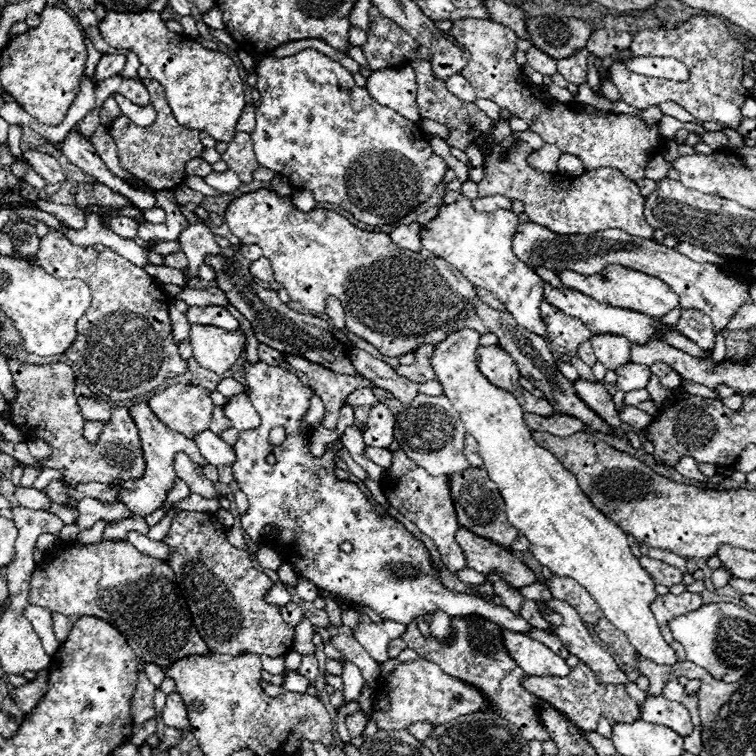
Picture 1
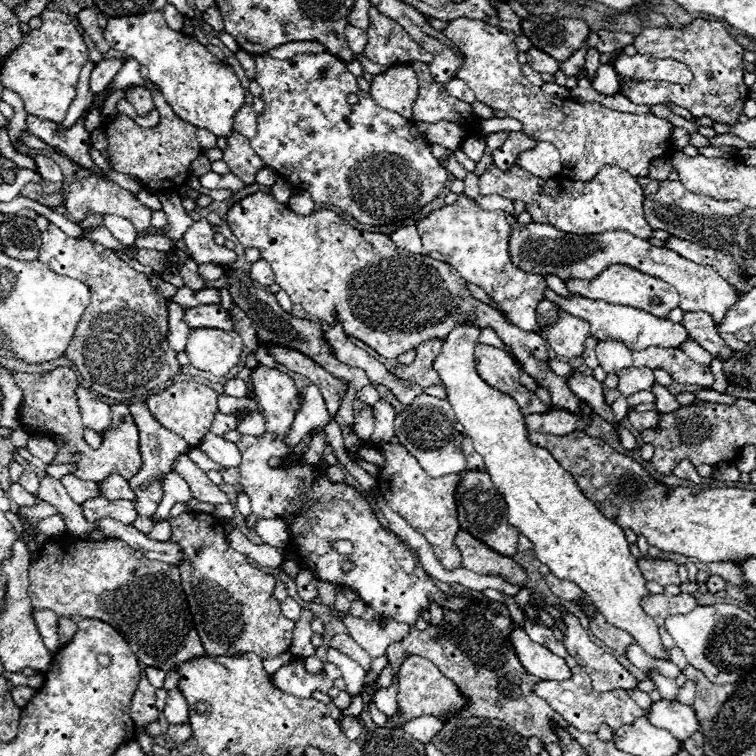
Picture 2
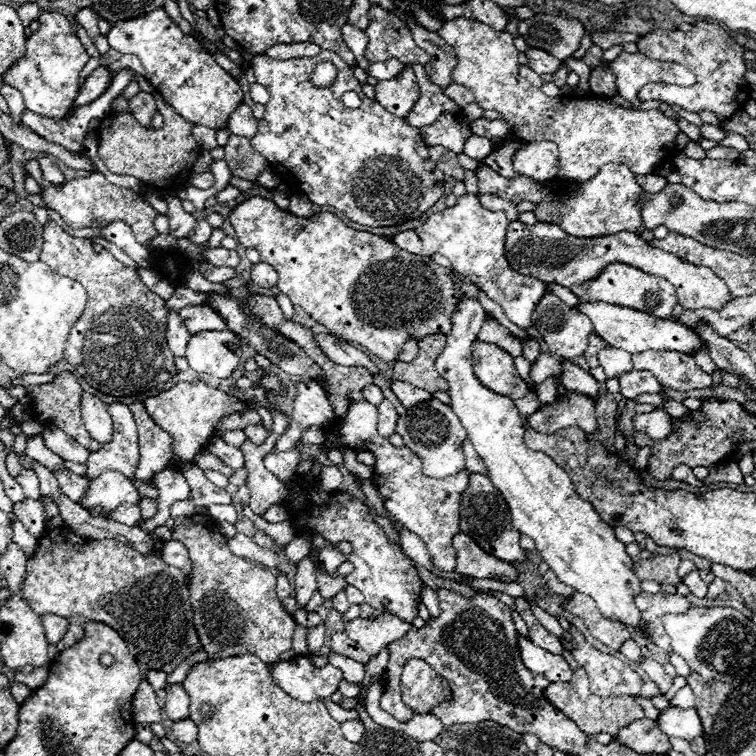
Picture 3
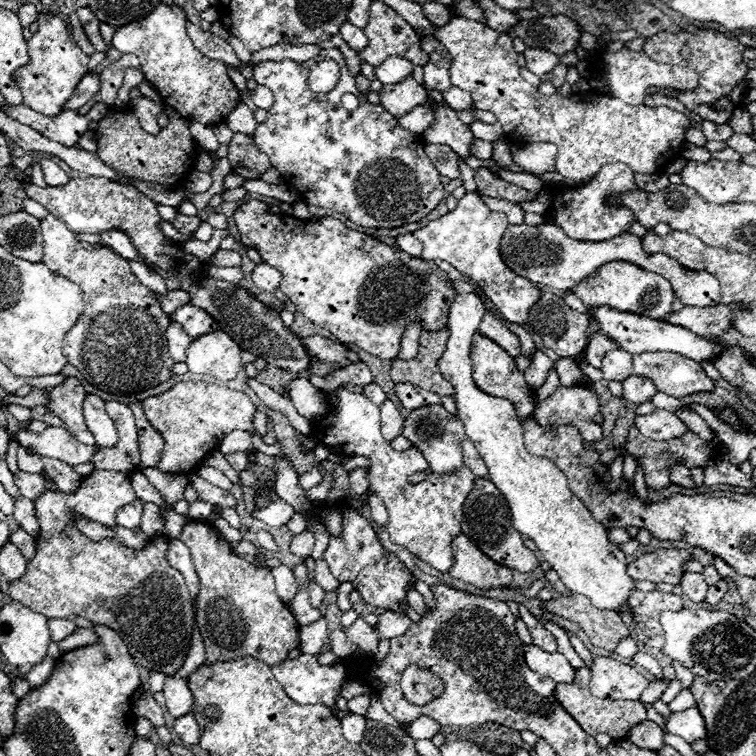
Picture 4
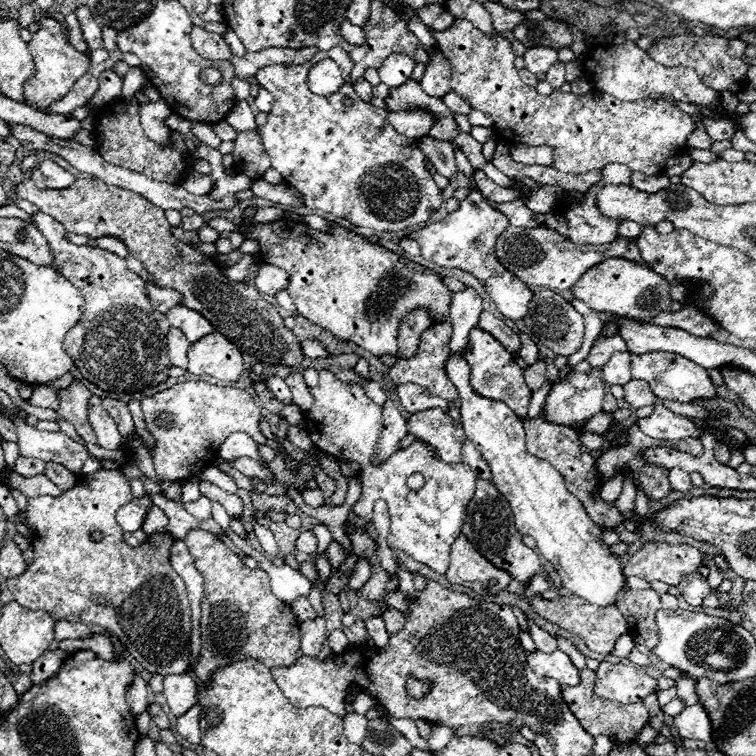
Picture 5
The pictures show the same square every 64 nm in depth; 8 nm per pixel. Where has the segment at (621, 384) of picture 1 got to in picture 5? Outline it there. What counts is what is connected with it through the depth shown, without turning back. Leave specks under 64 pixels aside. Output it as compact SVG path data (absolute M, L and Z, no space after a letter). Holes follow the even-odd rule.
M632 380L628 384L624 384L624 400L634 406L634 408L642 408L642 406L654 406L658 400L654 396L654 392L650 390L650 386L644 380Z

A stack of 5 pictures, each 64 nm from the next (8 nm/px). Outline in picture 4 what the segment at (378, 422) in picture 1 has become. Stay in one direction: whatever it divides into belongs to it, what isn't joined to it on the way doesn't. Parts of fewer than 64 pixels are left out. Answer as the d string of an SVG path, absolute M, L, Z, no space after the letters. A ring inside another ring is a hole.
M386 400L386 402L380 406L380 424L382 424L382 436L384 436L384 440L388 440L388 442L392 442L396 436L402 434L404 418L402 418L400 412L396 410L394 402Z

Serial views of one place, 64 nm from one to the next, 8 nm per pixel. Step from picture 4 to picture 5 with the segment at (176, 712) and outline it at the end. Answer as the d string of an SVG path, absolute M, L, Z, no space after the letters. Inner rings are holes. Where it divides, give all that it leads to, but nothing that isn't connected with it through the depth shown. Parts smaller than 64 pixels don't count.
M188 672L180 676L166 676L164 678L164 696L166 696L170 712L174 716L182 716L198 700L196 680Z

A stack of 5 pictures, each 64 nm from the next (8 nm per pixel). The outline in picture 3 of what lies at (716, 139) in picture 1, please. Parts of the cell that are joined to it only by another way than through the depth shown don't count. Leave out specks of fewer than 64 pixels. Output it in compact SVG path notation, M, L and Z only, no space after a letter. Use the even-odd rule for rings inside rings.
M728 134L728 136L720 142L720 146L728 146L728 148L734 148L734 150L738 150L738 152L744 152L744 150L750 148L750 144L746 142L746 138L740 136L740 134Z

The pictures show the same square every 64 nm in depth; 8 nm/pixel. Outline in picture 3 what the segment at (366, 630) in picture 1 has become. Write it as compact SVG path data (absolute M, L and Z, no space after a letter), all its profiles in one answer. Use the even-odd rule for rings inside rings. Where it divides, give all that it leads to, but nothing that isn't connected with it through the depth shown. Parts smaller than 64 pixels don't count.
M382 614L376 620L366 620L366 618L356 618L346 624L346 634L360 644L370 656L376 656L380 648L386 644L400 640L406 636L406 632L412 628L410 622L404 622L392 614Z

